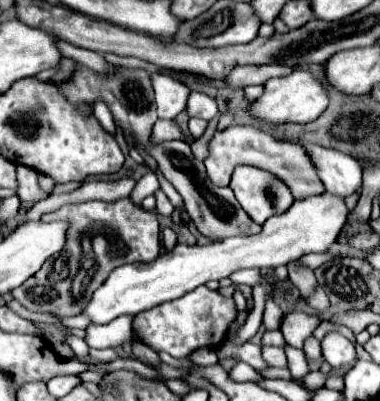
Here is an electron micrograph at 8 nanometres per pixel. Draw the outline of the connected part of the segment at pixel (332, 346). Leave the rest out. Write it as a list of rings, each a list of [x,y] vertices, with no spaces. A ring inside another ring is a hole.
[[[331,332],[321,342],[323,360],[327,360],[333,368],[339,368],[341,364],[347,364],[355,358],[355,346],[351,340],[341,336],[339,332]]]

